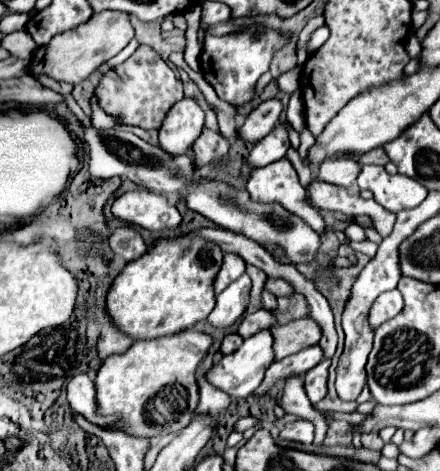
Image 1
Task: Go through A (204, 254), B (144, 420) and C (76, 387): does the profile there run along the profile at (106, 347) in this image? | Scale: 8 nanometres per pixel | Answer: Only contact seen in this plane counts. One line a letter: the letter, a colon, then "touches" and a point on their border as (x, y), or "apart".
A: touches (121, 331)
B: touches (119, 353)
C: apart

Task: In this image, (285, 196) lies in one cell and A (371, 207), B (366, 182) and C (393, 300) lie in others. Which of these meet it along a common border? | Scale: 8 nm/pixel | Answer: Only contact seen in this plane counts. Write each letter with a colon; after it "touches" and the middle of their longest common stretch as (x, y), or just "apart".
A: touches (312, 202)
B: apart
C: apart

